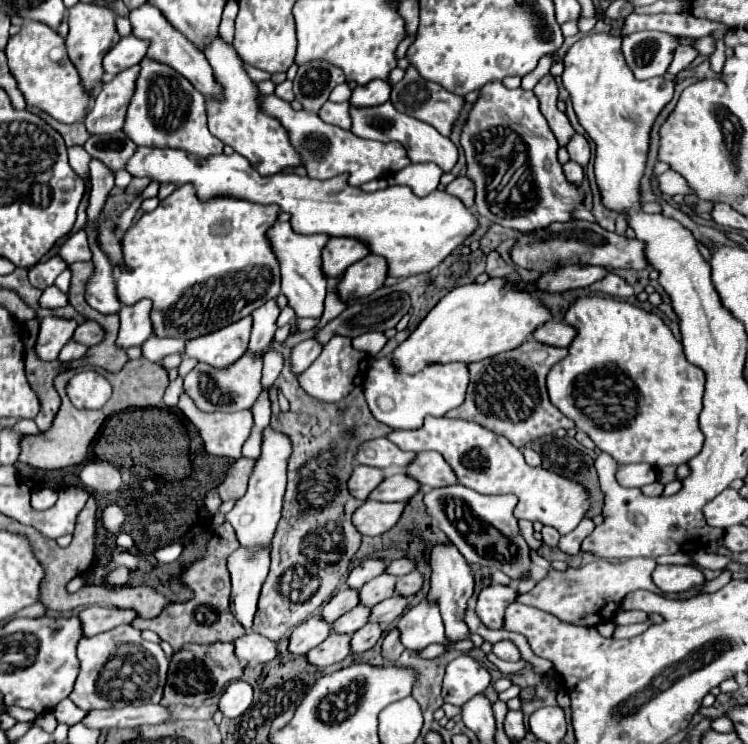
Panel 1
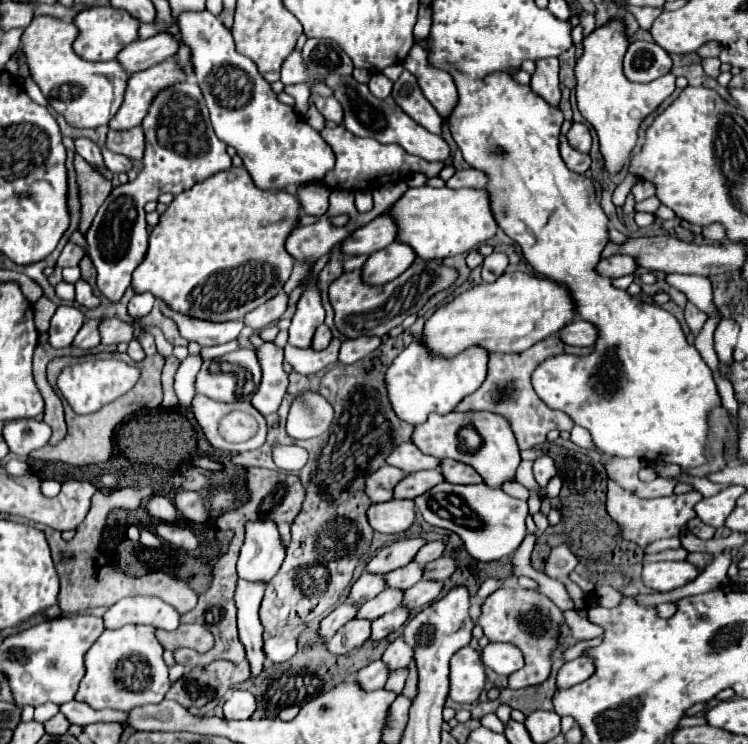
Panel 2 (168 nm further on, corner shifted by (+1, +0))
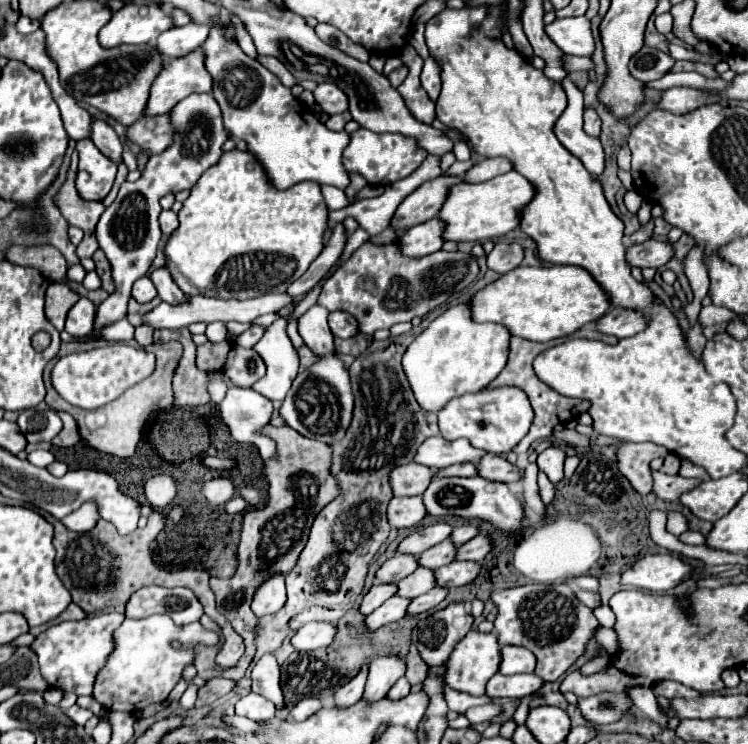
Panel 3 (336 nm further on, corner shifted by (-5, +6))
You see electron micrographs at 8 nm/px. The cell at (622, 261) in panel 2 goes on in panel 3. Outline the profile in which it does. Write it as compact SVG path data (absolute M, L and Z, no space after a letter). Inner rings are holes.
M650 238L642 244L634 244L628 248L626 252L626 260L630 266L638 266L638 268L644 268L644 266L650 266L650 268L660 268L664 266L666 262L670 262L674 256L674 248L670 242L662 242L662 240L656 240L656 238Z

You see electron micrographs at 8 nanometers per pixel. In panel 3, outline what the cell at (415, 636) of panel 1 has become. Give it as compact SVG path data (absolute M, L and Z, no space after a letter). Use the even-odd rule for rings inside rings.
M386 656L386 658L372 660L362 700L368 704L374 704L374 702L386 698L392 684L398 678L402 678L404 672L406 672L406 664L398 656Z

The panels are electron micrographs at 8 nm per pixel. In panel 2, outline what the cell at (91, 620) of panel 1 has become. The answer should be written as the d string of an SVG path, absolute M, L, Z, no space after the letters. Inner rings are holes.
M136 596L124 598L106 610L104 628L120 628L126 624L154 624L156 628L174 630L180 624L178 612L160 602L160 598L150 596Z

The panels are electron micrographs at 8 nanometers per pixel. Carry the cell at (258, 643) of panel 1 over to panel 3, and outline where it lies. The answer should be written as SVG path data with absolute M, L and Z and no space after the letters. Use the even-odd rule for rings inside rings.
M308 622L306 626L302 626L296 636L292 638L292 644L296 650L302 652L310 652L310 650L318 650L318 648L326 648L332 644L336 636L336 626L330 622Z

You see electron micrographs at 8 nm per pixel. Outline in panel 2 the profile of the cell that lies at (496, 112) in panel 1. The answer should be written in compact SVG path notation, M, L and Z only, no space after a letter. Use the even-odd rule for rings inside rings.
M452 72L452 78L460 98L450 114L450 132L464 160L488 176L486 192L496 224L522 248L524 258L538 274L568 288L576 314L586 322L594 322L596 330L600 330L600 338L588 356L564 353L542 362L532 374L536 394L546 406L568 414L574 424L584 426L598 450L610 456L662 460L680 468L704 464L708 412L720 404L712 372L700 352L686 342L678 320L670 312L632 298L628 292L614 288L612 280L596 274L594 266L608 242L608 218L596 200L592 180L568 170L560 158L558 136L564 120L560 108L548 106L530 86L516 84L510 74L490 74L484 80L474 80Z

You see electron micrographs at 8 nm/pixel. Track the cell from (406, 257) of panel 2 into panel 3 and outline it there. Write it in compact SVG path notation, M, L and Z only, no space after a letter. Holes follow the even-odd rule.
M438 218L410 228L400 238L402 254L406 254L410 258L420 258L420 256L428 256L428 254L438 252L444 244L442 228L446 228L446 224L442 224L442 220L438 220Z

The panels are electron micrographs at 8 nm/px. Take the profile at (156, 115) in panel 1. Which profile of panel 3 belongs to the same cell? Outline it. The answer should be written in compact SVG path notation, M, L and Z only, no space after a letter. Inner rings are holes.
M192 94L182 102L178 102L176 108L172 110L172 124L176 126L174 144L162 154L150 156L140 180L124 182L120 186L116 200L112 202L110 208L104 210L96 226L96 238L112 264L112 278L116 284L116 292L98 306L96 328L126 318L126 306L132 284L148 272L152 260L156 258L158 244L162 240L160 222L158 222L158 216L162 212L160 198L168 192L192 188L198 182L198 178L210 166L214 166L222 156L220 146L226 142L228 134L222 124L220 106L210 94Z

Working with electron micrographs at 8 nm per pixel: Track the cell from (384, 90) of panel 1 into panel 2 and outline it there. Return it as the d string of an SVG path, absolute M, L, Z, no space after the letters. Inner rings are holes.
M372 74L370 82L368 82L368 88L370 88L372 96L384 100L384 98L388 98L390 92L392 92L392 82L390 82L384 74Z

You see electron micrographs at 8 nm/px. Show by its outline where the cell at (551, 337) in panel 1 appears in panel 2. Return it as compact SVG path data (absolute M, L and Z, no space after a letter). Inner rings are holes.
M574 318L558 332L558 338L568 346L592 346L596 342L596 328L590 322Z

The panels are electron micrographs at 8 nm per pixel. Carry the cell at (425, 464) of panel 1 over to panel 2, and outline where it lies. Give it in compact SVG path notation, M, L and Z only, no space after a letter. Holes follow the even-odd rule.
M442 460L438 470L444 474L446 482L452 484L480 484L480 476L466 464L456 462L456 460Z

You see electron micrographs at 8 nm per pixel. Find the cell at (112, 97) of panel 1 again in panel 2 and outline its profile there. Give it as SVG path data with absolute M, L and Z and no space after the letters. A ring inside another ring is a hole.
M172 60L160 62L160 66L152 66L148 70L132 74L128 78L128 90L124 92L124 102L120 110L116 112L116 118L108 122L108 128L128 130L138 126L148 110L148 104L156 96L156 92L184 80L186 80L184 72Z

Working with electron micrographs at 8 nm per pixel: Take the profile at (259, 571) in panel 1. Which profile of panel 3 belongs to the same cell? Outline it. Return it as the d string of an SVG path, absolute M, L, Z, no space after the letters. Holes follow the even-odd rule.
M264 654L252 668L252 692L272 700L278 710L286 708L280 688L280 666L272 654Z

